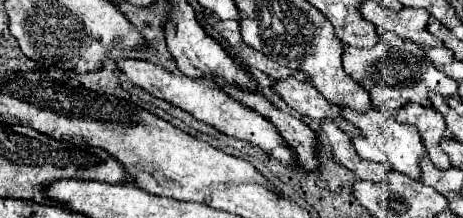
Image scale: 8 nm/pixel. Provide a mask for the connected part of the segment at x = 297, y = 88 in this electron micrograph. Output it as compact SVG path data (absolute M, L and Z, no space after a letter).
M287 77L287 79L275 83L275 91L283 97L283 101L285 101L291 109L299 111L301 115L311 117L311 119L317 119L317 121L333 119L347 135L357 137L359 131L355 129L355 125L351 125L349 121L345 121L345 119L341 117L339 107L331 105L311 83L307 83L307 81L297 81L295 77Z

